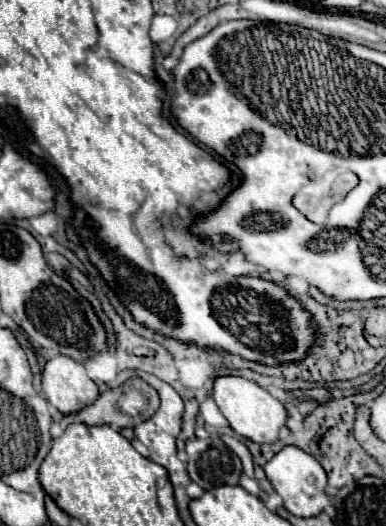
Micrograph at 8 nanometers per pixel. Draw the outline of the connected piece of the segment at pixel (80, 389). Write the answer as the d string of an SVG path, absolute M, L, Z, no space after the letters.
M54 356L44 364L42 392L62 414L76 414L98 398L98 386L86 376L84 366L68 356Z

